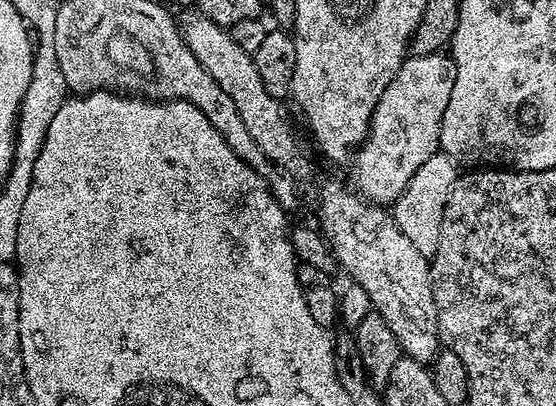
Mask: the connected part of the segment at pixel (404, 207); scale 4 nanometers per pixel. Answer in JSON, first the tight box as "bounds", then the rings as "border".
{"bounds":[392,153,460,257],"border":[[[441,153],[428,157],[416,173],[412,173],[412,181],[400,193],[400,197],[392,204],[392,216],[401,233],[420,249],[420,253],[433,257],[436,245],[440,245],[440,225],[444,221],[444,205],[448,205],[448,197],[454,188],[454,182],[460,174],[459,164],[452,157]]]}

